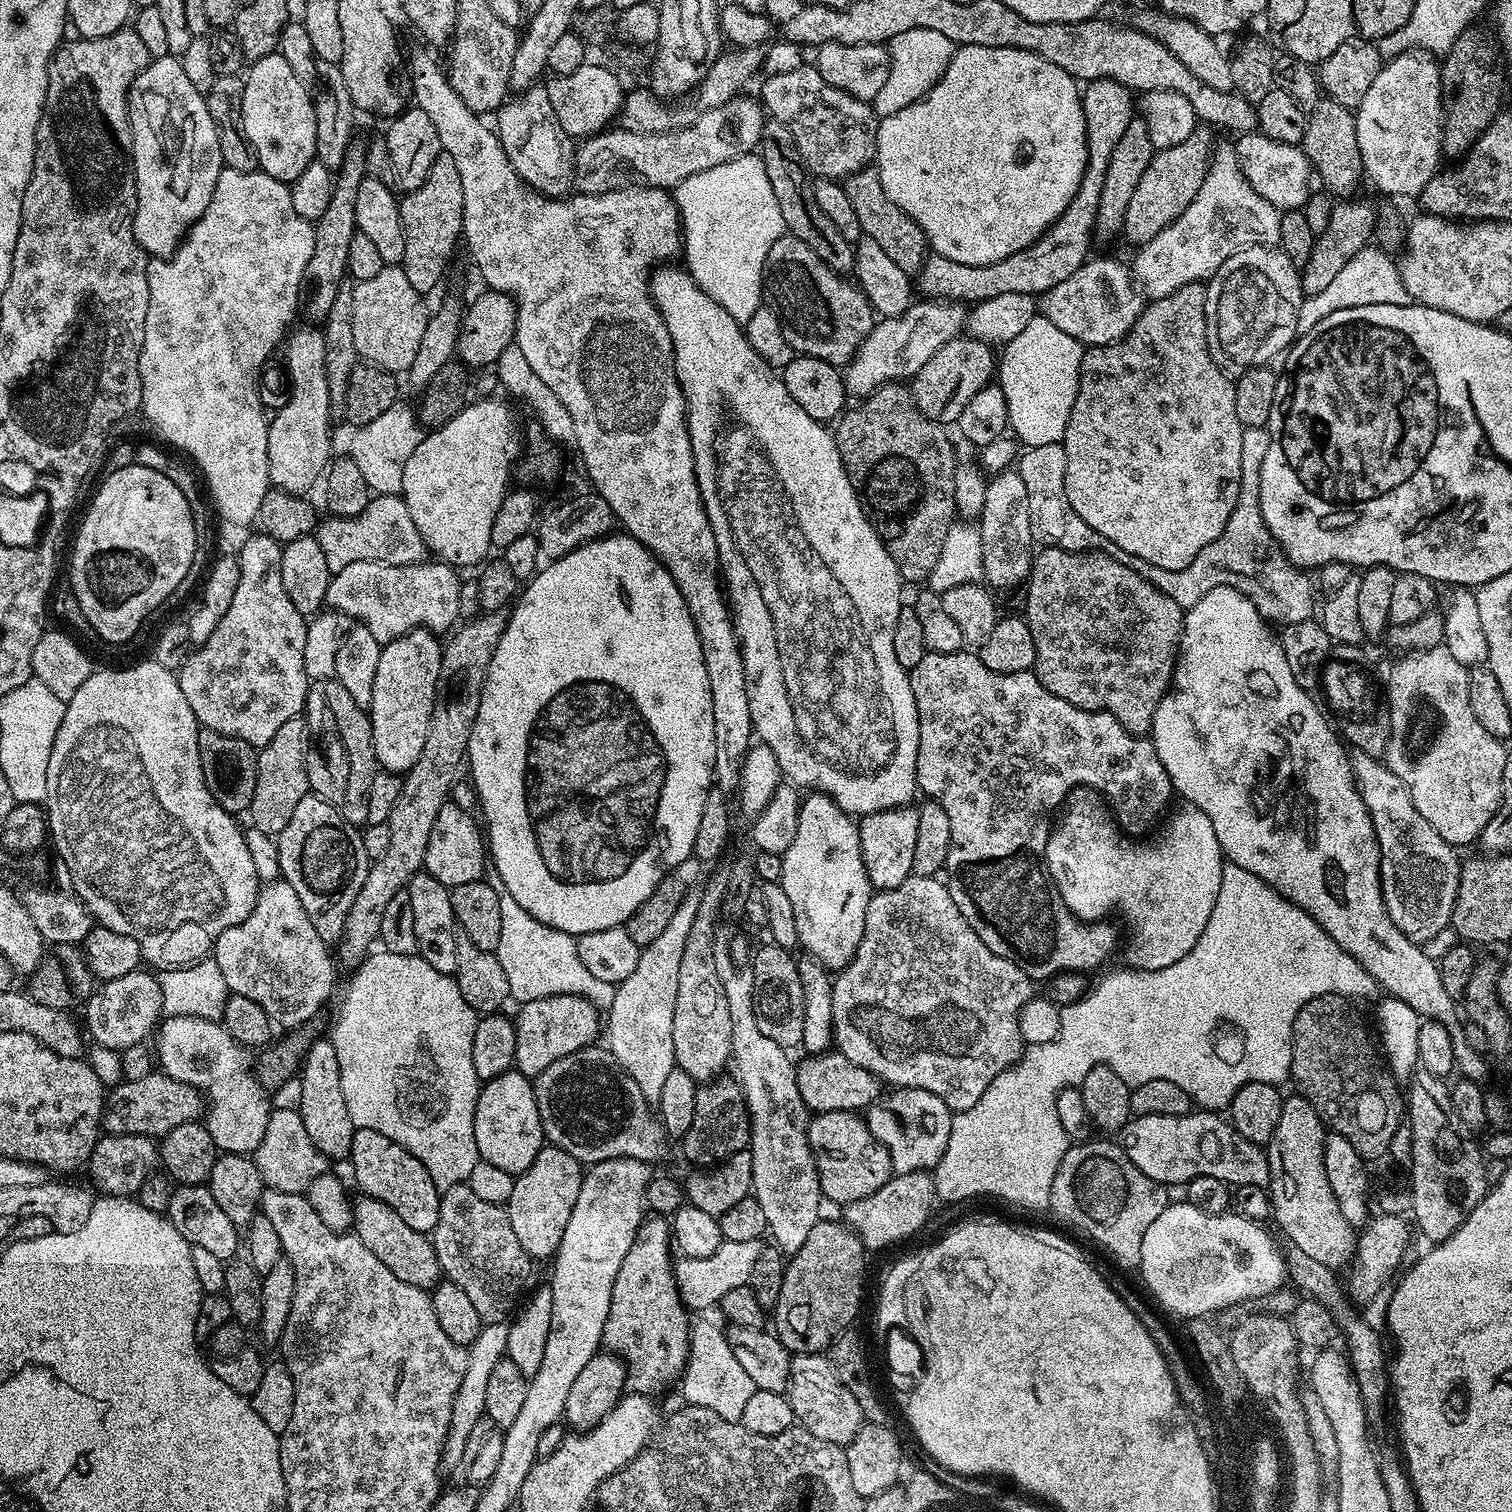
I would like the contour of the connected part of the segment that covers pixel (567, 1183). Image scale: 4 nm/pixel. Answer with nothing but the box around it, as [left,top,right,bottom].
[506,1146,584,1261]

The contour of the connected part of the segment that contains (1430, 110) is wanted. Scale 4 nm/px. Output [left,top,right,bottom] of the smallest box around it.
[1354,50,1444,198]

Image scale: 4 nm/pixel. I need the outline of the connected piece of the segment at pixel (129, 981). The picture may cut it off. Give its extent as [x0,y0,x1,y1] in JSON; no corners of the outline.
[82,970,164,1050]

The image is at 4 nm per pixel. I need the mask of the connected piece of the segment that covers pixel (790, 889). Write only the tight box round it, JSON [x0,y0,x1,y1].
[778,792,874,970]

